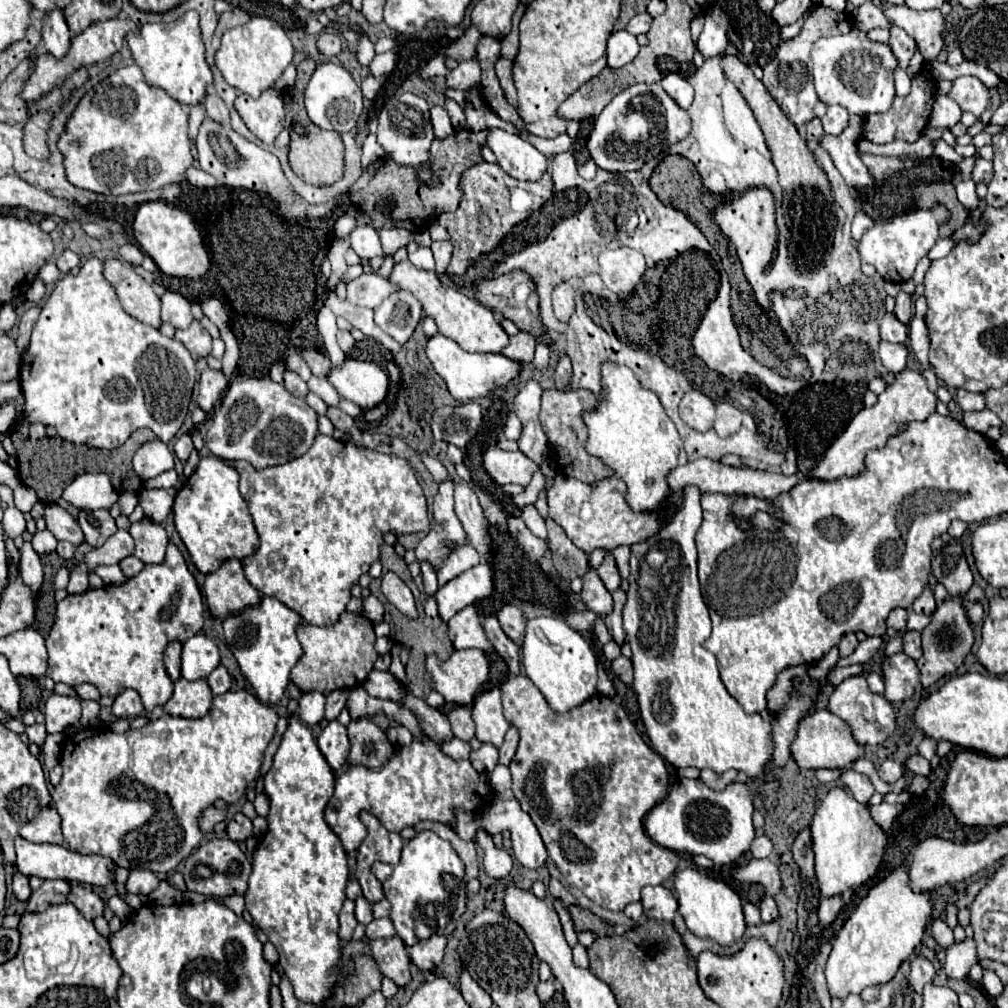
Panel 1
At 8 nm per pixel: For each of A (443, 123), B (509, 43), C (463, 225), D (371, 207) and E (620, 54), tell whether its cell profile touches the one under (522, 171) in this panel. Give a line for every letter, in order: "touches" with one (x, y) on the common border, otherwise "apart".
A: apart
B: apart
C: touches (517, 178)
D: touches (487, 136)
E: apart

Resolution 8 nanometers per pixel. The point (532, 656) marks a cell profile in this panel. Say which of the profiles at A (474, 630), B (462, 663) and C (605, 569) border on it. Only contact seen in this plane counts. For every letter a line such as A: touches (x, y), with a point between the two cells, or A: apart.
A: apart
B: apart
C: apart

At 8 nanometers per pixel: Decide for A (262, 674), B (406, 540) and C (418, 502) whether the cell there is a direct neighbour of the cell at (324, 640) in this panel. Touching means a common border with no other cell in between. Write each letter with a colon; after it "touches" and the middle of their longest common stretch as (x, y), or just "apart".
A: touches (301, 649)
B: apart
C: touches (322, 625)

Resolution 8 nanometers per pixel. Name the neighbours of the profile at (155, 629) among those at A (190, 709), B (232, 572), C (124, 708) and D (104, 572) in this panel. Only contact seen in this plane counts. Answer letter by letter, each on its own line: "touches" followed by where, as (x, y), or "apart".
A: touches (171, 695)
B: touches (205, 603)
C: touches (137, 693)
D: touches (117, 584)

